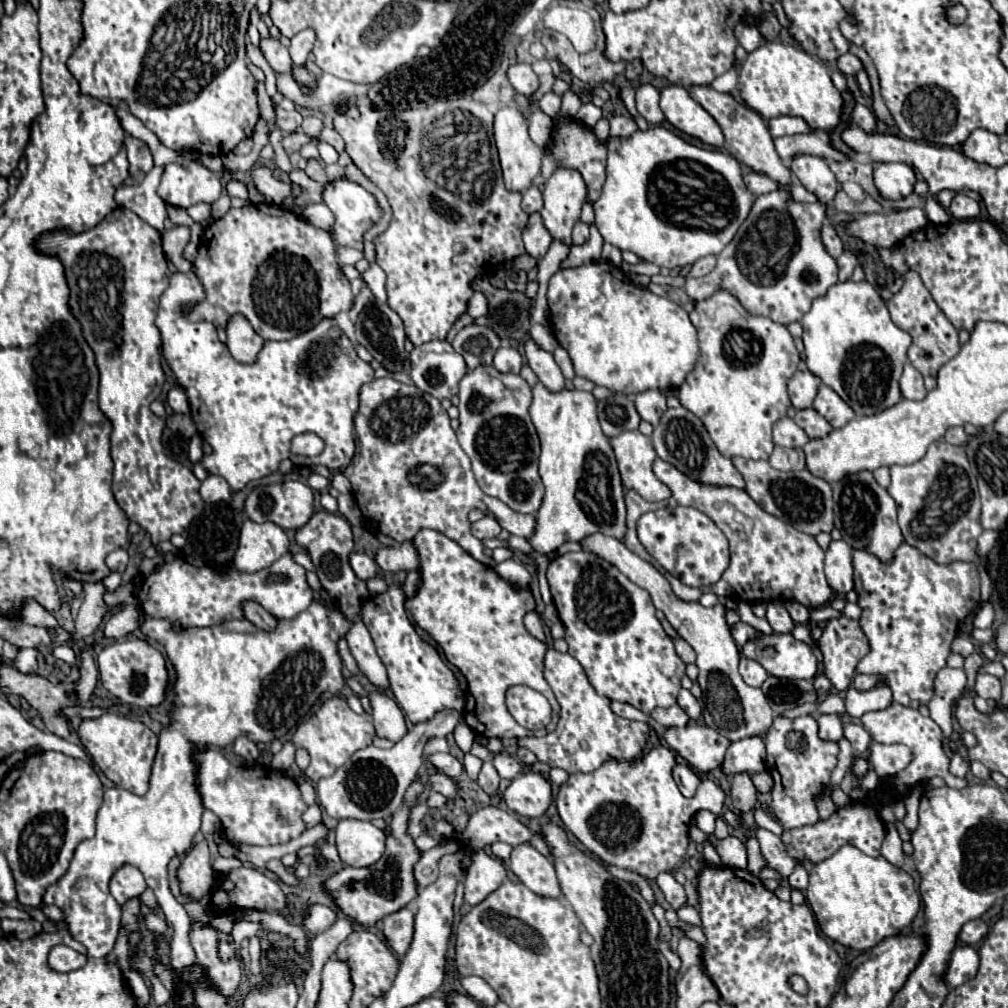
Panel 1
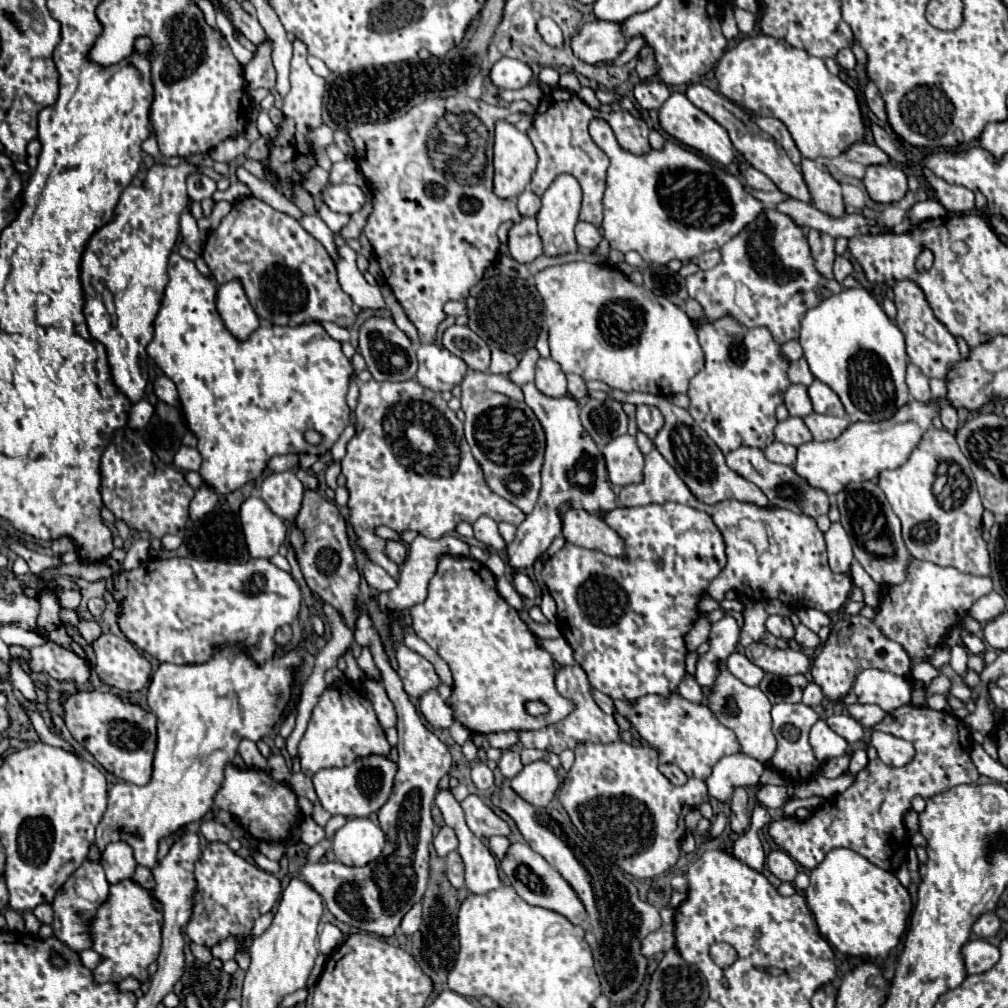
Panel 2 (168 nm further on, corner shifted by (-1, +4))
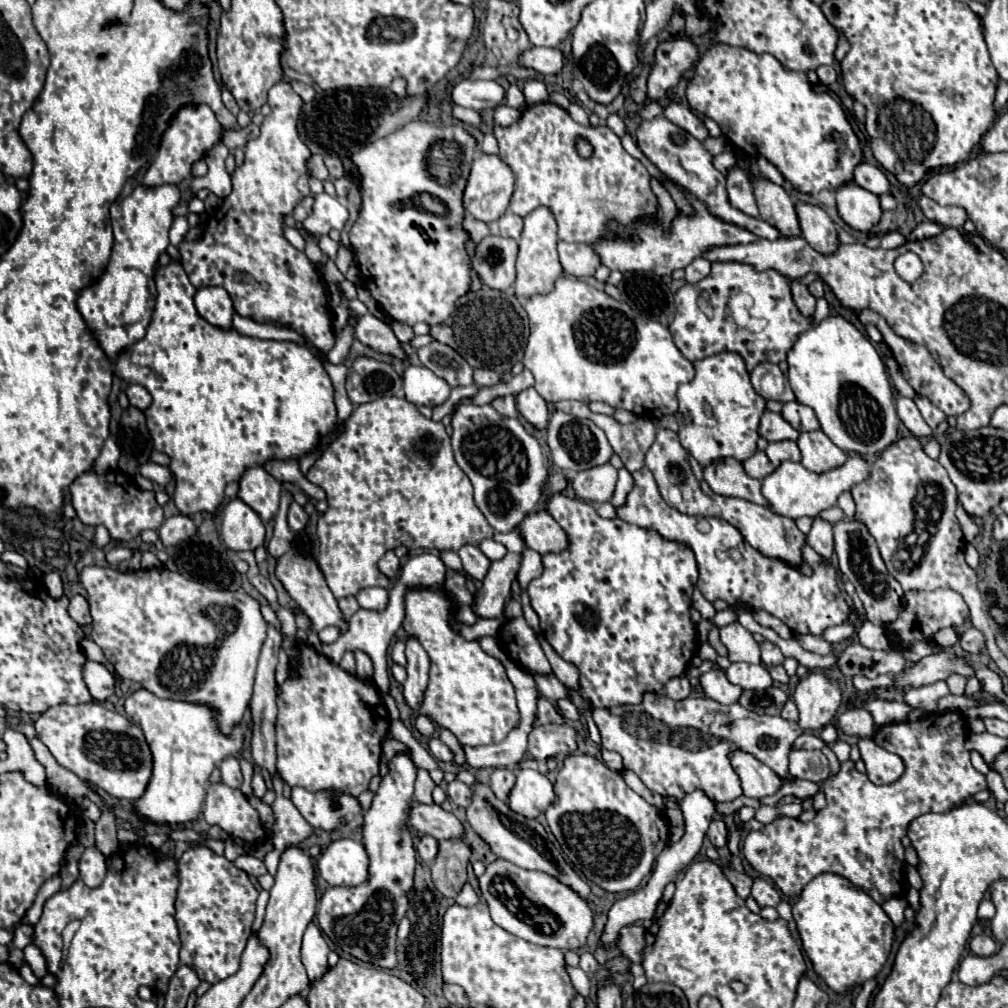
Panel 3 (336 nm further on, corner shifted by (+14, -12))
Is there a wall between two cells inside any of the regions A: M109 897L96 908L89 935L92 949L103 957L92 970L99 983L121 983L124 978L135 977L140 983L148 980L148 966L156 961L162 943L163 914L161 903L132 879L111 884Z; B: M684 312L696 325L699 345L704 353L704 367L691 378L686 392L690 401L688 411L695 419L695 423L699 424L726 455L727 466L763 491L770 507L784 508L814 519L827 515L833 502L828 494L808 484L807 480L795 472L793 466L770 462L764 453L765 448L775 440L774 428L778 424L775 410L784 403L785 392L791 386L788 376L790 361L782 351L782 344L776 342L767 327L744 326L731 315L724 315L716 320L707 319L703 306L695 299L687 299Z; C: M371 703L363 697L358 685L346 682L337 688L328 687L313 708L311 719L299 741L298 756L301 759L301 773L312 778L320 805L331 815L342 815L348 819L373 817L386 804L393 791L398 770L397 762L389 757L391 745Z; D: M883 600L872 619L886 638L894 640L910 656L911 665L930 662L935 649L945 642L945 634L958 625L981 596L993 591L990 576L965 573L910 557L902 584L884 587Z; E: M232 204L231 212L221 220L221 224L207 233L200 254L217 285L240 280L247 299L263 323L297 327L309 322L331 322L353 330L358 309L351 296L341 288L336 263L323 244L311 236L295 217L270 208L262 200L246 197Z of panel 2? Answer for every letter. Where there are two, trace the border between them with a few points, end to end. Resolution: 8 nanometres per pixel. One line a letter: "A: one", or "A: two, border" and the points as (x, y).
A: one
B: two, border (763, 451), (758, 447), (741, 445), (726, 455)
C: two, border (388, 755), (369, 753), (357, 757), (342, 767), (319, 769), (311, 777)
D: one
E: one

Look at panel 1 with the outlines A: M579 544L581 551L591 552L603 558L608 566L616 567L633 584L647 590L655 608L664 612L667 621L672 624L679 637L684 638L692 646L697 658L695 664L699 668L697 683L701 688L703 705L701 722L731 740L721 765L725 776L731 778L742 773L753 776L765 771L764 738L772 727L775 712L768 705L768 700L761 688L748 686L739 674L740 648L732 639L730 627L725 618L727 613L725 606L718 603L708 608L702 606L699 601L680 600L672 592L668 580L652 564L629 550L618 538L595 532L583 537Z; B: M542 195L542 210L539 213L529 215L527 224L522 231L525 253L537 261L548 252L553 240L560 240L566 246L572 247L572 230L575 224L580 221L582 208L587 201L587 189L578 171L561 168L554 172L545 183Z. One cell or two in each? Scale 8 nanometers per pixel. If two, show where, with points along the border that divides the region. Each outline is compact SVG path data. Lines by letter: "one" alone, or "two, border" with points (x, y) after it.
A: two, border (763, 739), (759, 736), (749, 736), (731, 742)
B: two, border (539, 213), (545, 230), (553, 239)

